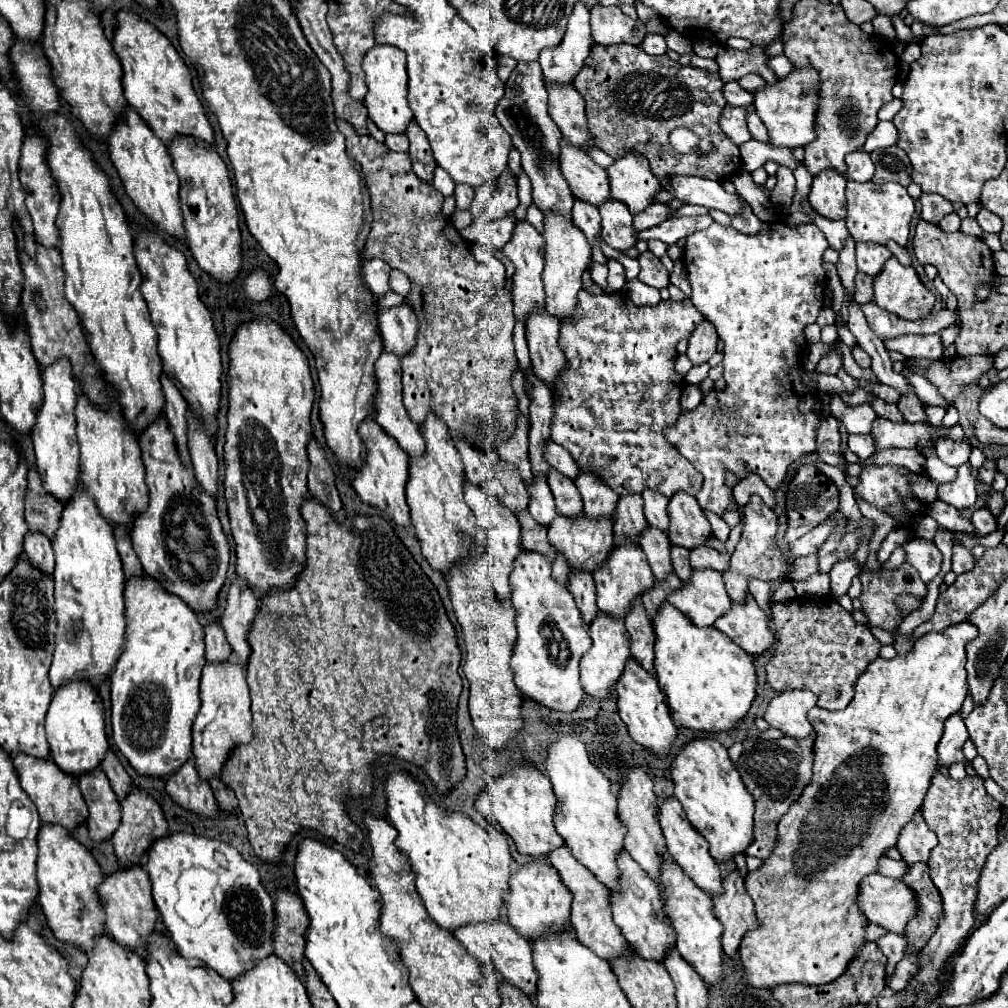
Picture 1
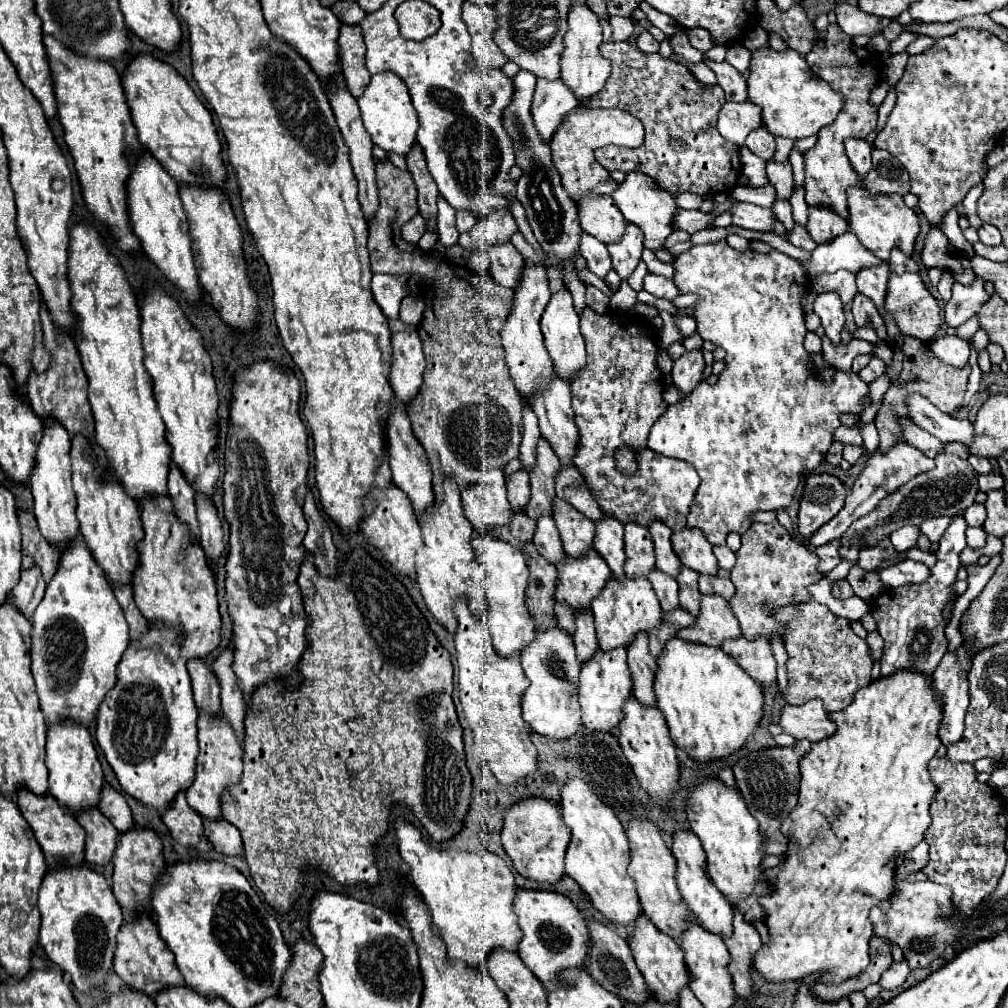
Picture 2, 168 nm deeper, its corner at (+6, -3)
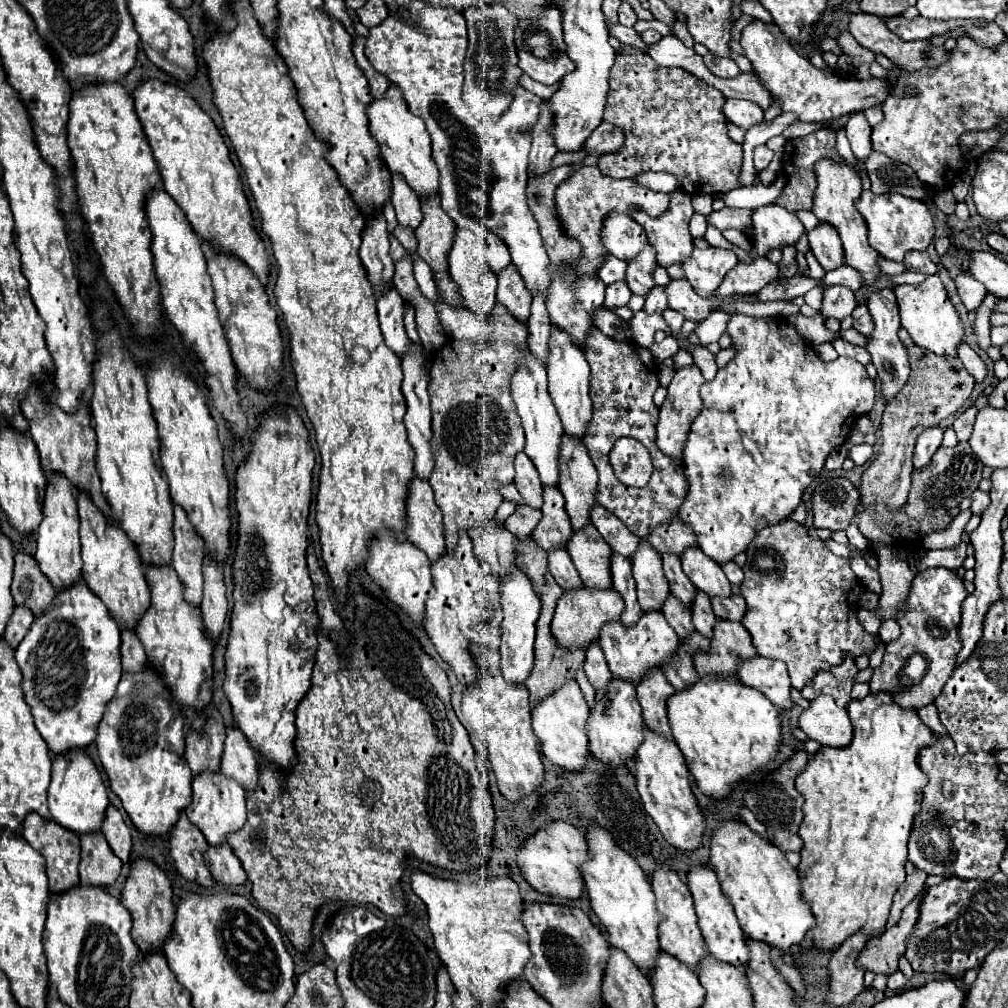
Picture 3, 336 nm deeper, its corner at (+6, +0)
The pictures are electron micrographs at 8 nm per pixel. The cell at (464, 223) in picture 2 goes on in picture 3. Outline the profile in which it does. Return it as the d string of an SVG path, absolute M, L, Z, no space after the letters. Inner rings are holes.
M455 229L455 243L449 257L449 273L451 279L459 285L463 305L475 311L481 319L487 319L495 305L497 277L495 273L491 273L491 269L475 263L471 255L473 241L473 231Z

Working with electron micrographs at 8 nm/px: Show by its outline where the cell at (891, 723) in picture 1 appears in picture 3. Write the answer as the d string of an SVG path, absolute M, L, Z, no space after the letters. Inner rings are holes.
M869 693L863 699L851 699L847 705L849 719L853 723L853 741L849 747L821 747L807 761L803 773L799 773L795 787L803 795L803 821L799 825L799 837L803 839L801 863L797 867L801 879L803 901L809 903L815 927L807 933L801 945L793 945L791 951L803 953L803 949L831 951L839 947L847 937L857 931L865 931L867 939L877 939L885 931L889 907L895 891L905 881L907 841L911 823L919 813L919 801L927 775L919 769L919 749L935 741L933 731L919 719L917 709L903 709L891 701L891 693Z

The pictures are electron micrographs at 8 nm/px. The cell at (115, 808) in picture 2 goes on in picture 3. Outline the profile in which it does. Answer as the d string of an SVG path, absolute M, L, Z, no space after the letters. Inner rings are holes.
M113 805L107 807L107 813L105 813L105 821L101 825L105 837L107 837L107 843L111 845L111 849L115 851L115 855L127 863L129 861L129 853L131 853L131 831L121 815L121 811Z

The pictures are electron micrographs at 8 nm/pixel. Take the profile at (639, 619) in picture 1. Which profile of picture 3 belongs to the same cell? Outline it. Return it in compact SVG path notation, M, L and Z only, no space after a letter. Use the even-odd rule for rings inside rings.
M651 669L643 679L637 681L637 701L643 709L643 721L647 727L665 737L671 737L665 701L673 693L675 687L665 679L659 669Z

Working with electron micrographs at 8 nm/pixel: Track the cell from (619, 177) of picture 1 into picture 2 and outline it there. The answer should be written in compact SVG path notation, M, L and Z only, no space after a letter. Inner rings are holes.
M631 172L627 174L625 182L619 184L619 188L613 192L613 200L623 212L625 220L641 228L641 232L645 234L645 248L649 250L663 248L667 236L673 232L675 214L679 210L673 194L663 192L663 188L659 188L649 176L643 176L641 172Z

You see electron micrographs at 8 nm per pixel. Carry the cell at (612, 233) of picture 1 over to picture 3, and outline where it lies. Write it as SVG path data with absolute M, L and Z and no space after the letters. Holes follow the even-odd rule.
M647 245L647 249L643 249L643 253L639 253L639 257L633 257L631 261L627 261L625 281L631 289L631 293L643 295L643 297L647 295L647 291L655 285L651 279L651 273L655 267L657 267L655 249L651 245Z

